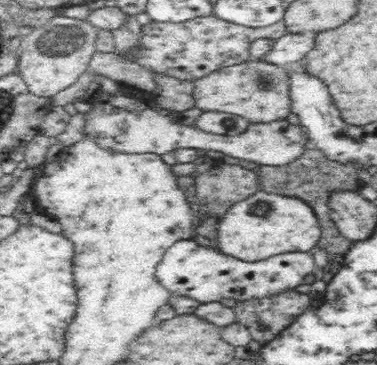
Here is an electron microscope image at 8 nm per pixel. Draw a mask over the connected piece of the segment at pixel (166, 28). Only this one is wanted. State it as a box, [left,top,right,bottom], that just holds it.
[124,18,289,81]

